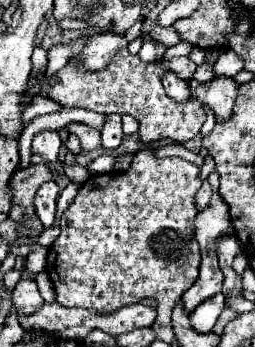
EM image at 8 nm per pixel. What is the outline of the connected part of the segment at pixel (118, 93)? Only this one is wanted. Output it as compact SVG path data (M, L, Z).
M120 49L112 61L100 71L86 71L82 61L70 59L66 67L50 77L48 99L56 101L62 107L80 107L90 109L102 115L110 113L128 113L140 123L140 139L144 143L154 143L170 139L174 143L186 143L196 137L206 121L206 113L197 99L184 104L176 103L165 93L161 79L166 71L176 73L180 79L192 79L196 65L190 57L174 57L170 61L146 63L138 55L130 55L128 49Z

